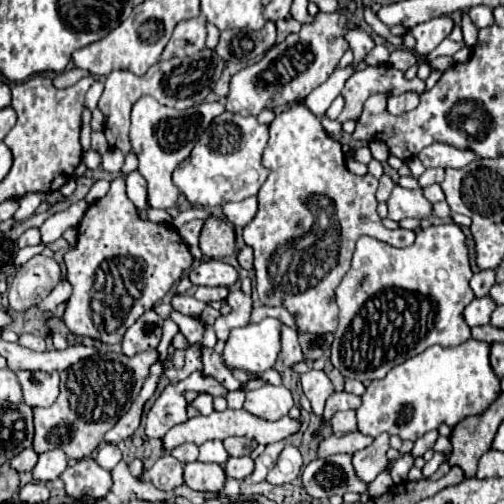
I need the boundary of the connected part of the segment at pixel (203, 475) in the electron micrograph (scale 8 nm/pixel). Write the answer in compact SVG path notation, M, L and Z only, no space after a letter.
M191 462L185 464L185 484L193 490L219 494L225 488L225 472L219 464Z

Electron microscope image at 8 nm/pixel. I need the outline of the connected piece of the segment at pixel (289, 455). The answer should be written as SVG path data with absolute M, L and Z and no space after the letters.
M287 444L285 450L279 454L277 464L269 470L267 474L267 482L269 484L287 484L293 482L301 472L301 454L295 446Z

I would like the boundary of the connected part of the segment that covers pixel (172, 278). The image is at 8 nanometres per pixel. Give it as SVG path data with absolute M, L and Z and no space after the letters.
M115 178L111 182L109 192L89 206L81 224L79 224L79 240L77 246L65 254L67 264L67 280L73 286L73 294L65 308L65 326L81 336L93 338L103 344L117 344L123 340L125 330L145 312L151 310L181 278L185 270L191 268L193 256L189 254L185 242L177 234L171 224L155 224L149 220L141 220L135 214L133 202L125 194L125 180Z

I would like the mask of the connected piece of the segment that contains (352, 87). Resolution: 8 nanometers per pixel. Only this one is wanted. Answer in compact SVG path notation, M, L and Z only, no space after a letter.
M389 64L381 66L367 66L365 70L353 72L351 78L345 82L341 96L345 98L345 108L337 116L337 122L357 120L361 116L363 104L371 94L383 92L389 96L399 96L405 92L421 94L425 90L425 82L419 78L407 80L401 70L395 70Z

